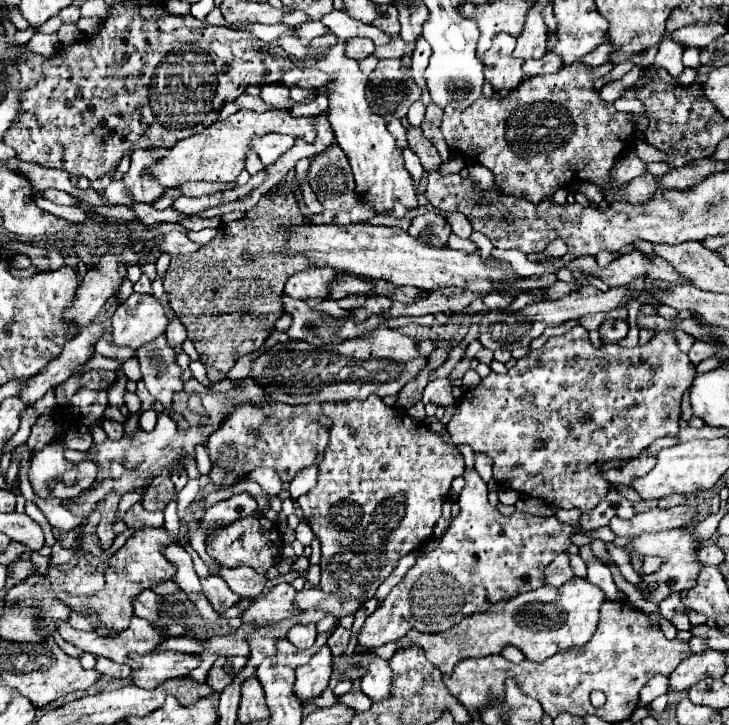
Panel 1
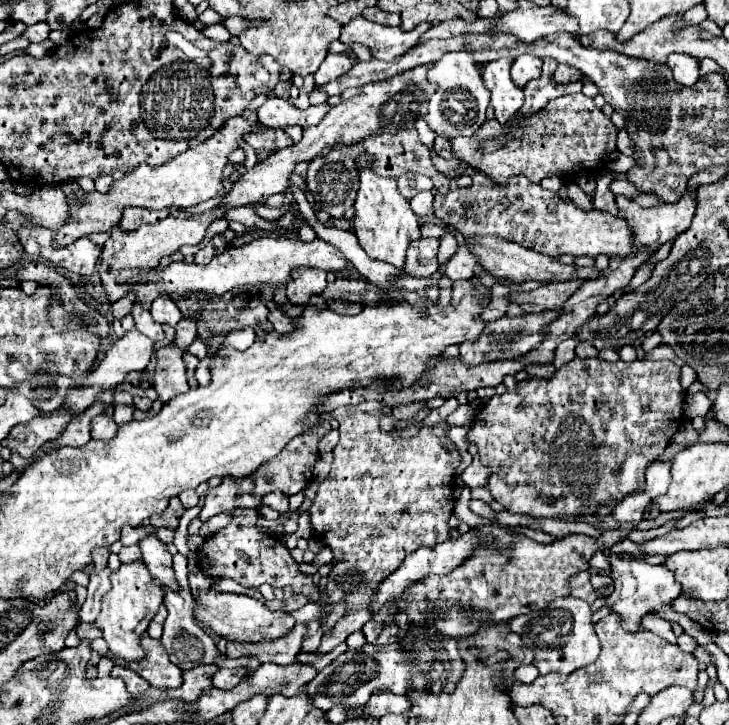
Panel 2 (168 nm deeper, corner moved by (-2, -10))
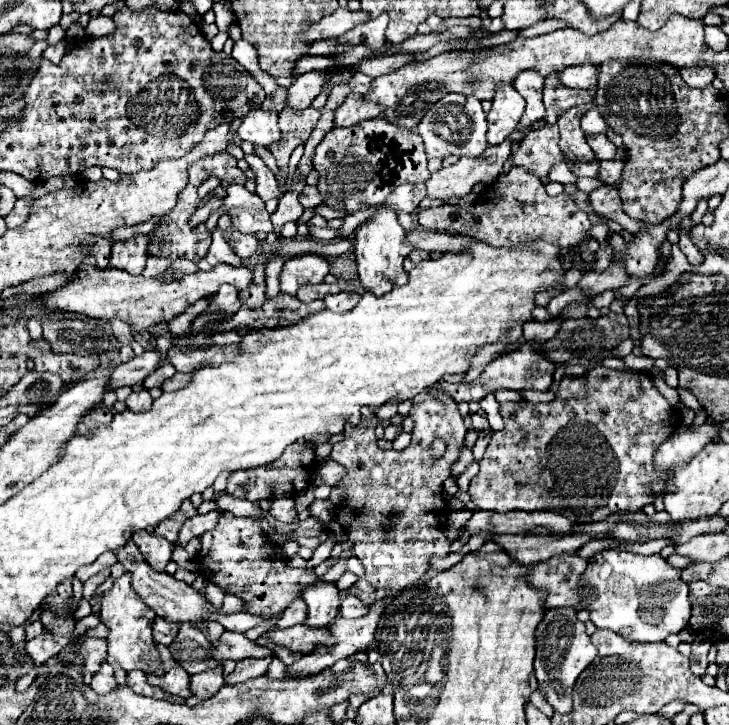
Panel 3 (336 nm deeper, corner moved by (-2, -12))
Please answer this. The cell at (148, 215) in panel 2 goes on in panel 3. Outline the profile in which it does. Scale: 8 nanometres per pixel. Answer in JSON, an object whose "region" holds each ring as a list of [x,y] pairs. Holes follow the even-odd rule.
{"region":[[[134,236],[126,242],[114,242],[112,244],[112,256],[110,256],[110,268],[126,270],[134,276],[142,274],[146,266],[146,254],[148,250],[148,236]]]}

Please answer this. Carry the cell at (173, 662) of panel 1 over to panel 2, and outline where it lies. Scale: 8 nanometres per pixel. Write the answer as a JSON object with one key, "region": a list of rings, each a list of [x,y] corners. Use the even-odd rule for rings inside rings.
{"region":[[[206,664],[206,666],[196,666],[190,670],[182,670],[184,682],[180,688],[168,688],[166,694],[174,700],[182,700],[182,702],[196,702],[196,698],[202,694],[202,690],[210,690],[212,688],[212,674],[216,674],[218,666],[214,664]]]}

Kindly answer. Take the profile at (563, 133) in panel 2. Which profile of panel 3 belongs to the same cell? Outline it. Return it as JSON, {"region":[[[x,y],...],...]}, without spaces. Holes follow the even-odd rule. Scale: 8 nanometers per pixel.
{"region":[[[550,124],[542,130],[530,130],[514,154],[514,166],[524,166],[540,178],[548,176],[548,170],[560,160],[566,156],[558,148],[558,126]]]}

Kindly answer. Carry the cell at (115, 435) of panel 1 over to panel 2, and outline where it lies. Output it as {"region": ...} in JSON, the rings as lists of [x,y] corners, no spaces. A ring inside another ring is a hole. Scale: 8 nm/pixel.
{"region":[[[100,414],[92,420],[92,438],[98,438],[98,440],[110,440],[114,438],[118,432],[118,426],[116,422],[112,420],[110,414]]]}

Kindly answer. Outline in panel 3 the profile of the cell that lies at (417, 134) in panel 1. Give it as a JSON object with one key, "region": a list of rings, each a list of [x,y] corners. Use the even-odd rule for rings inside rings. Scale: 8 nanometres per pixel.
{"region":[[[386,118],[364,120],[350,128],[332,128],[316,146],[312,162],[320,172],[318,190],[326,198],[326,204],[348,212],[380,206],[396,184],[426,182],[430,178],[422,136]]]}

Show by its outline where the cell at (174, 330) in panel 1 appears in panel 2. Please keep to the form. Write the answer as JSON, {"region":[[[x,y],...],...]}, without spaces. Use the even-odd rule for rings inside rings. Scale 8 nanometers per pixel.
{"region":[[[182,318],[178,324],[176,324],[176,336],[174,336],[174,344],[180,346],[180,350],[186,350],[196,338],[196,324],[194,320],[188,320],[188,318]]]}

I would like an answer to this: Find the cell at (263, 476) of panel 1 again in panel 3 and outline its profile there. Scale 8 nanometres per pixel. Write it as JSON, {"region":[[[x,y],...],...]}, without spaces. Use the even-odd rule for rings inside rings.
{"region":[[[282,496],[282,498],[274,498],[272,500],[272,508],[270,508],[270,514],[280,520],[280,522],[294,522],[298,512],[296,512],[296,506],[294,506],[294,500],[290,496]]]}

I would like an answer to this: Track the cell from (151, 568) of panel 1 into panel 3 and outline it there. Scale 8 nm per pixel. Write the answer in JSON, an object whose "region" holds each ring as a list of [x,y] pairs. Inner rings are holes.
{"region":[[[124,574],[118,580],[114,580],[112,590],[108,590],[102,598],[102,610],[100,610],[100,620],[110,628],[108,634],[108,664],[114,668],[122,668],[126,672],[130,670],[144,670],[146,674],[156,674],[162,676],[162,660],[156,650],[156,642],[152,640],[152,624],[154,624],[156,614],[136,596],[130,584],[130,576]]]}

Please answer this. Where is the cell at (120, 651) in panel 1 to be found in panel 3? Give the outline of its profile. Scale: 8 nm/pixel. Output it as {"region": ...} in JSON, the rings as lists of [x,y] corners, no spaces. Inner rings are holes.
{"region":[[[158,646],[158,652],[162,654],[162,660],[168,662],[168,668],[166,668],[166,674],[162,678],[154,676],[154,674],[148,674],[148,682],[152,686],[162,688],[168,694],[188,698],[190,696],[190,674],[184,668],[180,668],[178,664],[172,662],[172,656],[170,656],[166,646]]]}

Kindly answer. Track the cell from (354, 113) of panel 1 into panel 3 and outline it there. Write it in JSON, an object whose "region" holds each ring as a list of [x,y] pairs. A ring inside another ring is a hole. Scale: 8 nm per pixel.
{"region":[[[376,206],[376,214],[356,230],[354,238],[356,238],[354,248],[358,262],[358,278],[364,292],[372,292],[374,296],[384,296],[394,286],[402,286],[408,282],[408,274],[404,272],[402,262],[408,258],[408,254],[414,248],[406,244],[406,230],[398,224],[394,210]]]}

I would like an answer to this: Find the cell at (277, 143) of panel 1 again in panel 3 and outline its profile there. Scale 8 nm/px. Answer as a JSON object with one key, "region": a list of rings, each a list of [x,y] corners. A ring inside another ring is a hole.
{"region":[[[256,108],[244,114],[238,136],[252,144],[262,144],[266,148],[272,146],[282,136],[278,130],[278,112],[266,112],[262,108]]]}

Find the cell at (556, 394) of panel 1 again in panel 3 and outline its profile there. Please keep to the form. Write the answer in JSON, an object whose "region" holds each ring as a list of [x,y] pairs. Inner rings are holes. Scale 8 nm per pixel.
{"region":[[[596,366],[584,376],[564,378],[556,398],[548,404],[506,402],[500,412],[506,426],[492,434],[480,460],[480,472],[468,488],[474,508],[494,512],[552,510],[572,522],[588,524],[618,512],[638,512],[654,502],[650,488],[658,480],[658,474],[654,474],[654,452],[674,432],[674,410],[654,388],[648,374]]]}

